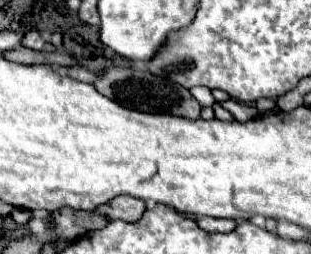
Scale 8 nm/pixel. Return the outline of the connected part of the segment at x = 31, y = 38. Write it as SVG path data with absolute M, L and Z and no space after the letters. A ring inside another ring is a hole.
M30 30L30 32L24 36L22 46L32 48L32 50L52 50L52 46L50 46L46 40L42 40L42 36L40 36L38 30Z

